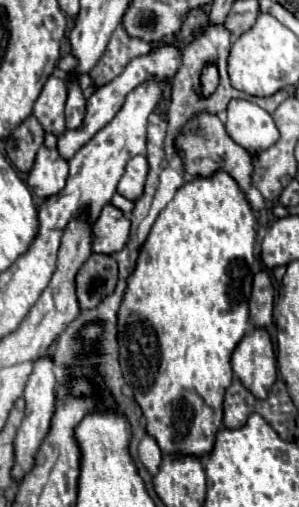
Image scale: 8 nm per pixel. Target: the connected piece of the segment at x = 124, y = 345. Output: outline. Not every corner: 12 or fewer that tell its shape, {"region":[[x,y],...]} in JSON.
{"region":[[218,170],[158,214],[118,308],[162,454],[204,456],[248,328],[256,216]]}

